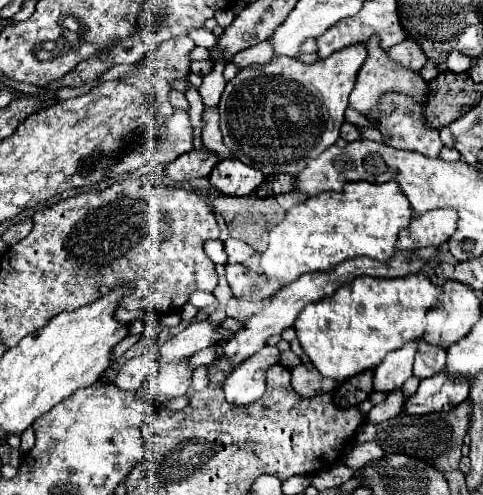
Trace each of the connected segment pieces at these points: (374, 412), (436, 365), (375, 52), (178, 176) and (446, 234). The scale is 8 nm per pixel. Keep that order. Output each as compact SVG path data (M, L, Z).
M401 391L391 392L380 405L374 405L368 413L368 423L380 423L394 415L401 413L403 406L403 394Z
M422 339L414 359L413 376L420 379L432 377L444 369L444 361L446 361L446 349L440 345L426 343Z
M370 37L364 45L366 45L366 51L368 51L368 57L358 71L356 87L350 93L350 107L352 109L356 109L362 115L370 115L372 111L378 111L380 99L386 93L402 93L402 95L414 99L416 103L426 101L426 81L422 81L422 77L418 73L412 73L410 69L404 69L404 67L396 65L394 61L388 61L386 51L380 49L380 43L376 41L376 37Z
M192 151L180 157L180 161L168 165L164 175L172 181L190 181L196 177L206 177L218 161L220 159L208 151Z
M436 209L424 217L412 217L412 223L396 241L398 251L416 253L422 247L440 247L456 231L456 213L452 209Z

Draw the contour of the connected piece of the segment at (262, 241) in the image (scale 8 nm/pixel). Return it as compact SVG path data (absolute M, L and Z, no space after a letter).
M220 195L214 201L214 207L224 217L230 235L236 239L242 239L244 243L250 243L260 253L268 247L270 229L284 219L286 211L274 199L264 199L268 201L266 205L258 201L262 199L254 195L248 195L248 197Z

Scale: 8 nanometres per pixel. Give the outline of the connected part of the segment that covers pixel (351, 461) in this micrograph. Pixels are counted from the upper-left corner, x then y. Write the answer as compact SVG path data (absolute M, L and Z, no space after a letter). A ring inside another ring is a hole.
M362 443L362 445L354 445L348 453L346 453L346 457L344 457L344 463L346 465L366 465L366 463L370 463L370 461L376 461L376 459L380 459L384 455L384 451L380 449L380 445L376 445L376 443Z

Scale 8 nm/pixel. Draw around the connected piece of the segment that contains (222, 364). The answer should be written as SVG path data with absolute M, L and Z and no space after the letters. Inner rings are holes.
M424 249L424 253L418 253L416 255L416 261L412 261L412 265L408 265L408 261L404 261L400 257L400 253L396 253L392 257L392 261L380 265L378 261L372 261L368 257L356 257L352 261L344 261L338 265L338 269L332 269L332 273L304 273L304 277L296 279L294 283L290 285L284 285L282 289L276 291L276 295L270 297L270 305L266 305L260 313L248 317L244 323L242 323L242 329L236 331L226 343L224 343L223 351L224 355L220 361L215 363L210 368L210 383L212 381L224 381L226 375L233 371L240 361L244 361L246 357L250 357L252 353L256 353L256 349L262 349L266 345L266 341L272 337L272 335L280 335L284 329L292 327L296 317L300 315L300 311L310 303L310 301L320 301L324 297L330 297L334 295L342 285L346 285L348 281L356 279L358 275L372 275L372 277L404 277L408 273L414 273L418 271L426 261L434 259L436 257L436 249Z

